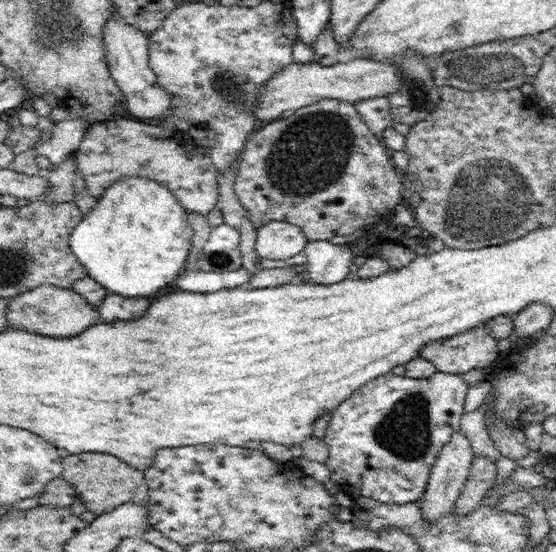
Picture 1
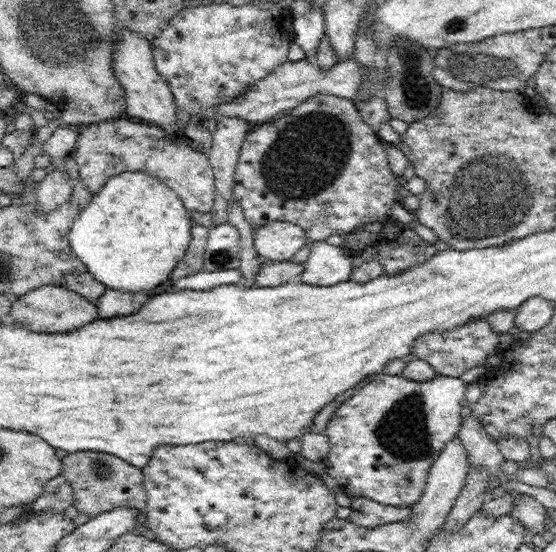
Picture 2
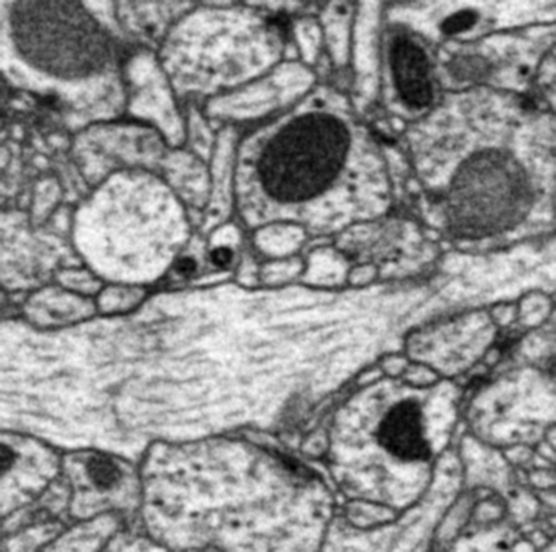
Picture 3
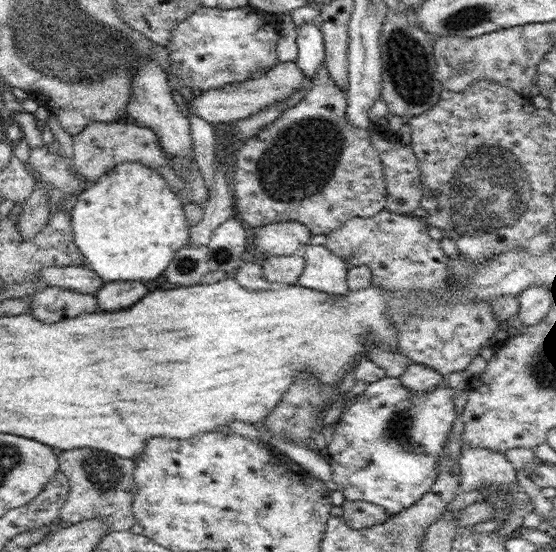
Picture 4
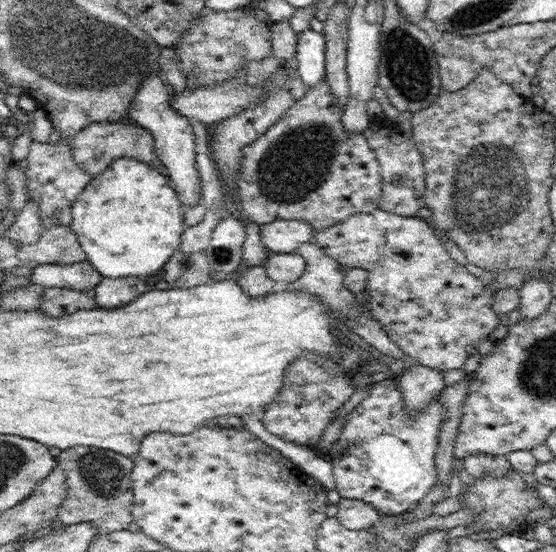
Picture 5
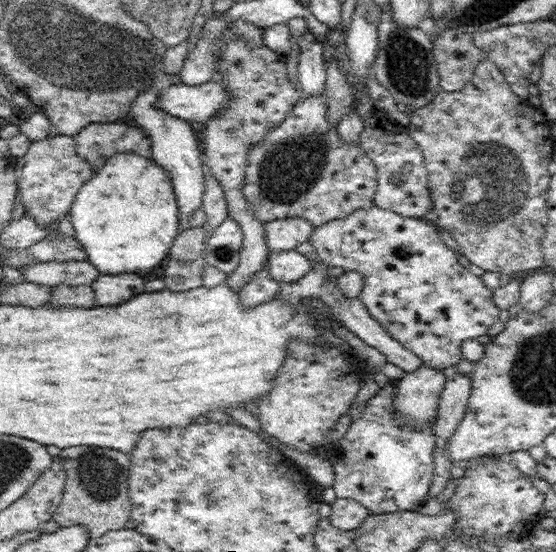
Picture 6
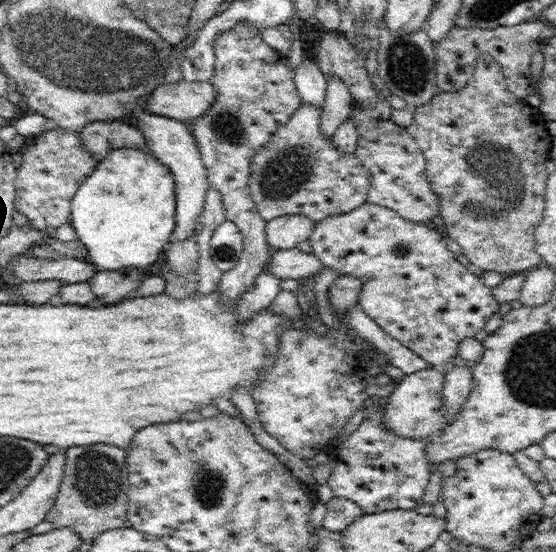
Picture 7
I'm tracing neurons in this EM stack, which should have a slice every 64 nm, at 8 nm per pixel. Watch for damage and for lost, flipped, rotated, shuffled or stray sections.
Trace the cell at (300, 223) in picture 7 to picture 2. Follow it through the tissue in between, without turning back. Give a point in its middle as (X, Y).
(277, 241)

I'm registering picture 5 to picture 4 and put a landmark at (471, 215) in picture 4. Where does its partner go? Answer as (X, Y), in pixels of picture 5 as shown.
(471, 215)

